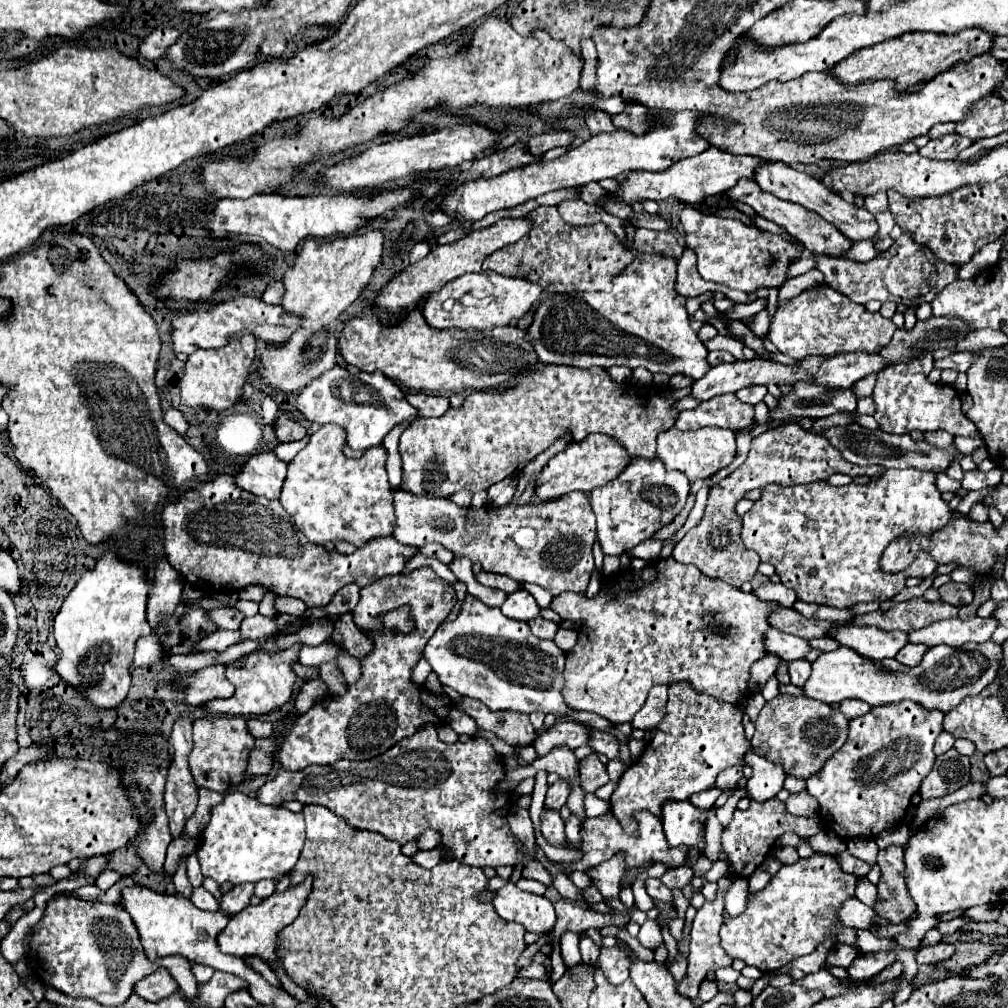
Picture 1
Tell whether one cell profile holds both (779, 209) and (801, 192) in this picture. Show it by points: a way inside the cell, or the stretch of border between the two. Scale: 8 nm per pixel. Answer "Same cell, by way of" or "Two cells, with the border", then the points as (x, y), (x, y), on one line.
Two cells, with the border (753, 178), (764, 192), (769, 192), (780, 198), (780, 200), (800, 204), (800, 206), (816, 212), (826, 222), (829, 222), (840, 231)

